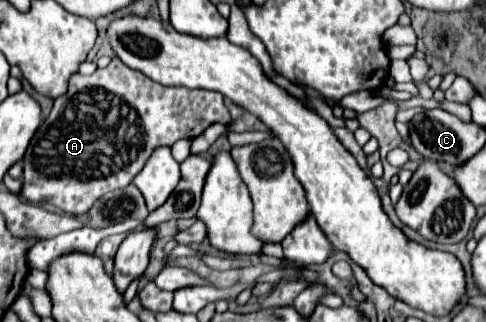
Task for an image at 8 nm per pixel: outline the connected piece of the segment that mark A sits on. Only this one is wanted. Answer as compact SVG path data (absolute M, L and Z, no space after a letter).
M115 57L105 69L97 69L89 77L73 75L67 95L55 99L51 115L41 123L23 157L23 197L27 201L49 201L65 213L81 215L89 211L95 199L103 193L127 187L157 147L171 147L179 139L195 139L213 123L231 123L231 115L221 93L187 87L163 87L139 71L125 67Z

